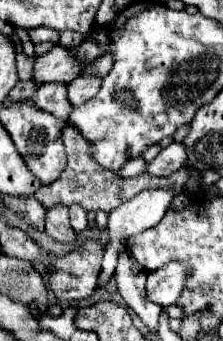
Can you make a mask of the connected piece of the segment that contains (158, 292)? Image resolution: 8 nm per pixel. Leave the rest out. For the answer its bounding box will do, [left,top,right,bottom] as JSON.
[147,260,189,306]

